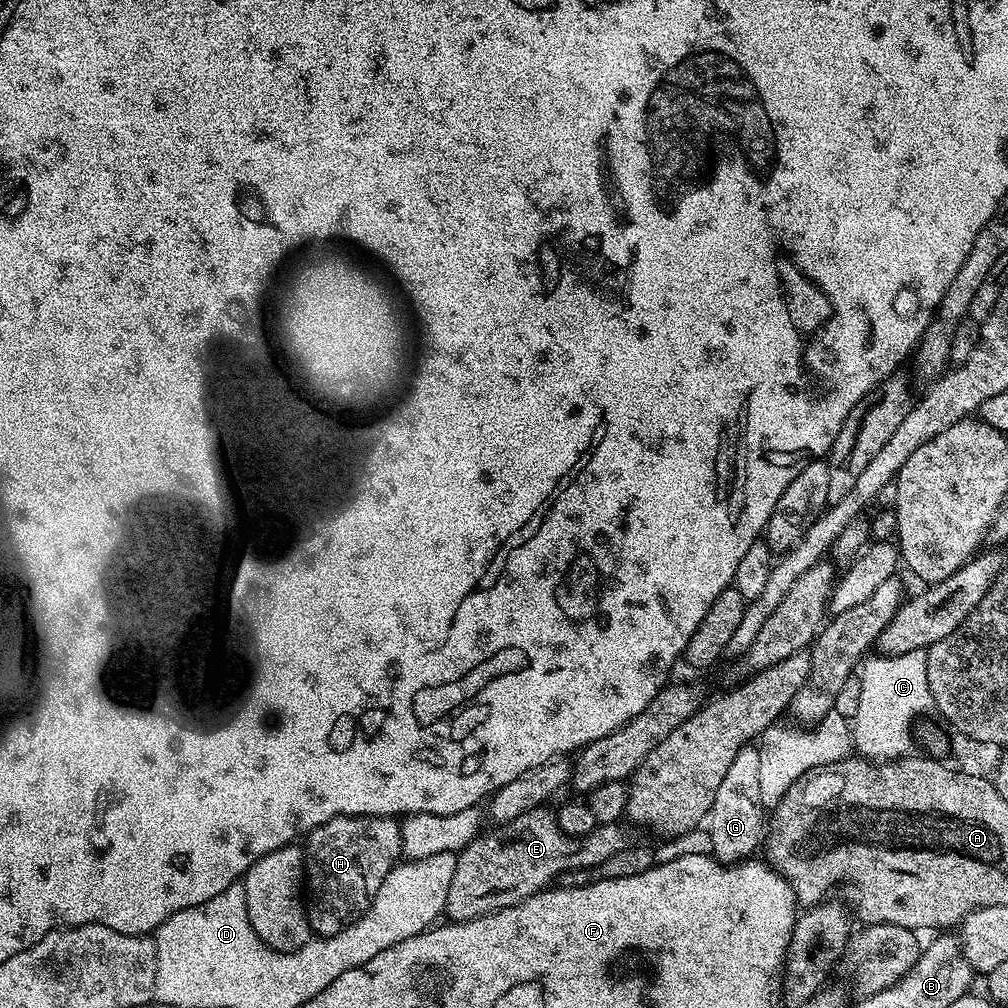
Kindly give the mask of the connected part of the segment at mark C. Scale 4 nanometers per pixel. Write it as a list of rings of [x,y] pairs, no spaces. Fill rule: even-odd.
[[[925,651],[876,656],[868,662],[866,660],[861,667],[861,701],[858,702],[858,714],[852,717],[850,727],[853,745],[861,757],[876,762],[892,762],[911,751],[914,734],[909,730],[918,714],[933,707],[932,695],[926,679]]]

